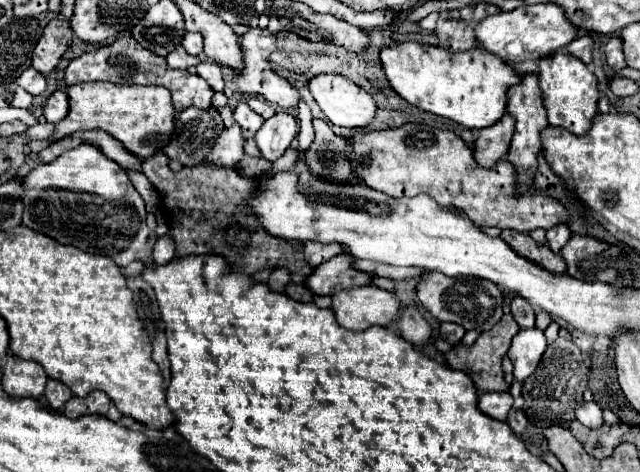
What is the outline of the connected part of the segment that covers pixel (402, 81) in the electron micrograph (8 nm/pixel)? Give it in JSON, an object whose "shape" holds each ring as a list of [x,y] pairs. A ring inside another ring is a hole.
{"shape":[[[406,41],[398,47],[382,47],[380,63],[390,87],[402,99],[468,129],[496,123],[506,113],[506,89],[520,83],[520,75],[508,63],[484,49],[452,53],[436,45]]]}

